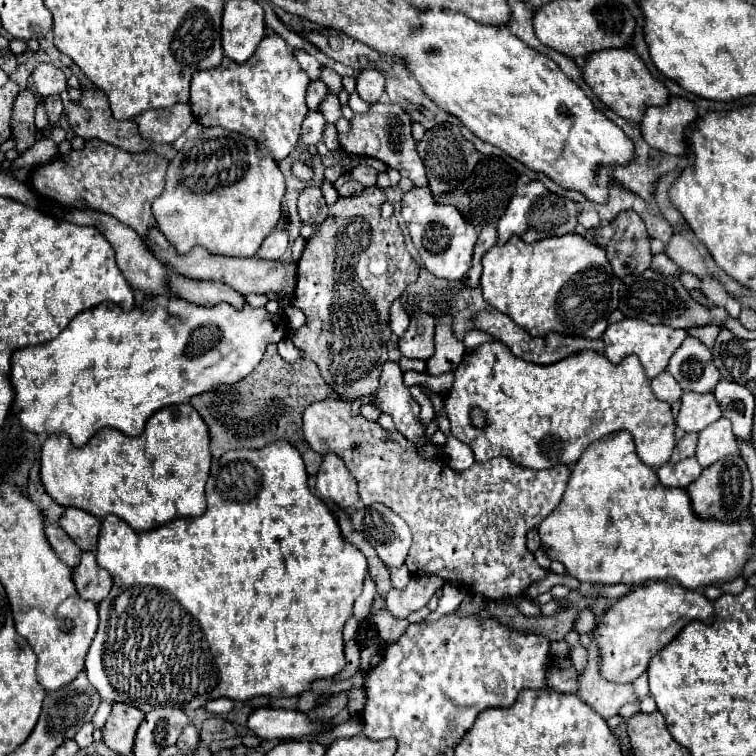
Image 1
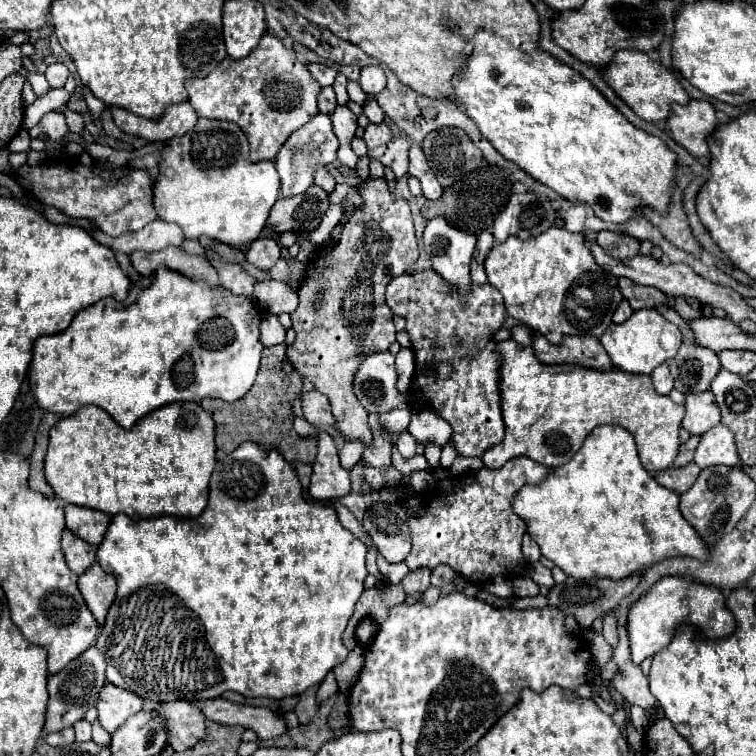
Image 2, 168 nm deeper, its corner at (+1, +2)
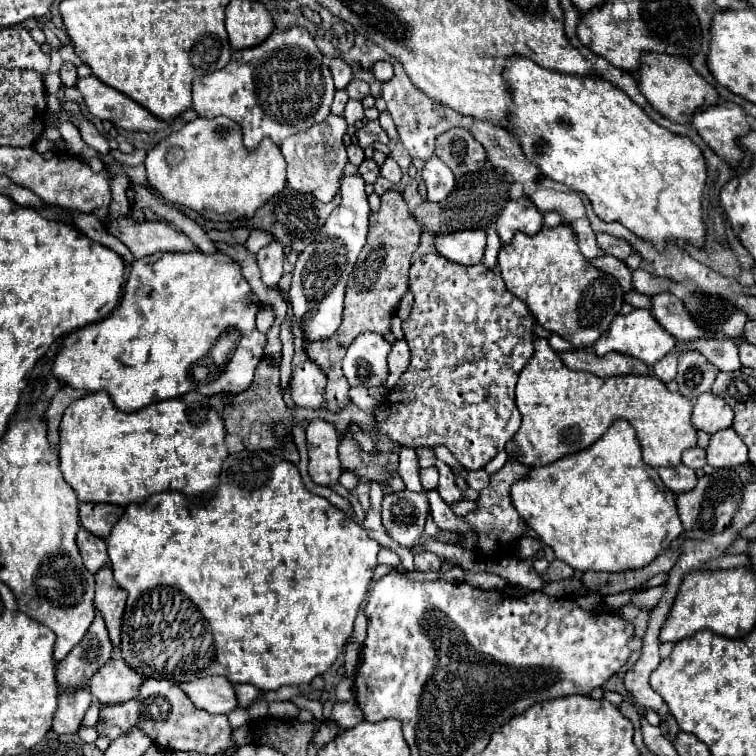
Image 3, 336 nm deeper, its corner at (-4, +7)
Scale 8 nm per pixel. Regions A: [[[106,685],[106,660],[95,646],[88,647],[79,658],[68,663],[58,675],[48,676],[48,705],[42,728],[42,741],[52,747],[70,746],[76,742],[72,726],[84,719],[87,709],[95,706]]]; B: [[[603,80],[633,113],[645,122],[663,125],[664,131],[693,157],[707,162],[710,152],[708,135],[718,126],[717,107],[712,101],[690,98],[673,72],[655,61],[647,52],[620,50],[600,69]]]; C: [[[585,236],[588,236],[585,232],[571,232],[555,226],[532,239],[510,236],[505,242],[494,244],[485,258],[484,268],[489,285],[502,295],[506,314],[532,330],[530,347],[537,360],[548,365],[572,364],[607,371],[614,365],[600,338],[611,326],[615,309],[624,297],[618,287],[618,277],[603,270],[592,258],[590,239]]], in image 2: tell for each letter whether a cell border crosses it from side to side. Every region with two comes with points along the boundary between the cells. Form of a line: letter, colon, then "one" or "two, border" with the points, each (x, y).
A: two, border (71, 727), (68, 726), (56, 732), (51, 732), (43, 739)
B: two, border (690, 99), (684, 104), (674, 102), (669, 107), (669, 112), (663, 124)
C: two, border (532, 331), (539, 332), (553, 344), (559, 344), (566, 334), (588, 334), (599, 339)

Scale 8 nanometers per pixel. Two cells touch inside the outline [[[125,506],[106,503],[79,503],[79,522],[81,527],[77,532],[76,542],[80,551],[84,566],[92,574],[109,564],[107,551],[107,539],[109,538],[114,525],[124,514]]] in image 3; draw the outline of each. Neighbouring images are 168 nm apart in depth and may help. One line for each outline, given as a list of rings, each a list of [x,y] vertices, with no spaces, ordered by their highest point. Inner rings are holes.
[[[79,503],[79,522],[91,534],[108,539],[125,506],[106,503]]]
[[[80,527],[76,537],[77,546],[80,551],[84,566],[92,574],[109,564],[107,551],[107,539],[91,534],[84,527]]]

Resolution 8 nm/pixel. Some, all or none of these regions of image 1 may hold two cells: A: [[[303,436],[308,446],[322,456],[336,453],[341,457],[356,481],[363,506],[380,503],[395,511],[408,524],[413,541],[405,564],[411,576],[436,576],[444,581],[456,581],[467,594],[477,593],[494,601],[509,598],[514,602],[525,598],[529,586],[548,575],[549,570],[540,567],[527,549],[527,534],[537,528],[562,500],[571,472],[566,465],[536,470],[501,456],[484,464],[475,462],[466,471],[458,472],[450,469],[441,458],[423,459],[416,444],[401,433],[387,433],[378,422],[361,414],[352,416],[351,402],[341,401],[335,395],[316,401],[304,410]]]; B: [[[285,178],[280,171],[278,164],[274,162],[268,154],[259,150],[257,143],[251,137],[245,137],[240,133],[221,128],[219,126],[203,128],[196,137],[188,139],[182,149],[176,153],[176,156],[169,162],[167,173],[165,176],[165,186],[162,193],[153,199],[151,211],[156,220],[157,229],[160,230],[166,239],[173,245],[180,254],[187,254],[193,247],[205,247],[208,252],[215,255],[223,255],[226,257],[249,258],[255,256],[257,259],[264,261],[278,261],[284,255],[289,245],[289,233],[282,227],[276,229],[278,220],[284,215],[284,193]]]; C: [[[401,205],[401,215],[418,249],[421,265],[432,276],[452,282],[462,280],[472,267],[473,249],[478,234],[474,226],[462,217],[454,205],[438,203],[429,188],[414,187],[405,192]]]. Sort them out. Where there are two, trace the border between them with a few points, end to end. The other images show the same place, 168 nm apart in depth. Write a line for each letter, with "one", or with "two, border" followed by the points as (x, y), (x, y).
A: one
B: two, border (275, 228), (261, 241), (255, 255)
C: one

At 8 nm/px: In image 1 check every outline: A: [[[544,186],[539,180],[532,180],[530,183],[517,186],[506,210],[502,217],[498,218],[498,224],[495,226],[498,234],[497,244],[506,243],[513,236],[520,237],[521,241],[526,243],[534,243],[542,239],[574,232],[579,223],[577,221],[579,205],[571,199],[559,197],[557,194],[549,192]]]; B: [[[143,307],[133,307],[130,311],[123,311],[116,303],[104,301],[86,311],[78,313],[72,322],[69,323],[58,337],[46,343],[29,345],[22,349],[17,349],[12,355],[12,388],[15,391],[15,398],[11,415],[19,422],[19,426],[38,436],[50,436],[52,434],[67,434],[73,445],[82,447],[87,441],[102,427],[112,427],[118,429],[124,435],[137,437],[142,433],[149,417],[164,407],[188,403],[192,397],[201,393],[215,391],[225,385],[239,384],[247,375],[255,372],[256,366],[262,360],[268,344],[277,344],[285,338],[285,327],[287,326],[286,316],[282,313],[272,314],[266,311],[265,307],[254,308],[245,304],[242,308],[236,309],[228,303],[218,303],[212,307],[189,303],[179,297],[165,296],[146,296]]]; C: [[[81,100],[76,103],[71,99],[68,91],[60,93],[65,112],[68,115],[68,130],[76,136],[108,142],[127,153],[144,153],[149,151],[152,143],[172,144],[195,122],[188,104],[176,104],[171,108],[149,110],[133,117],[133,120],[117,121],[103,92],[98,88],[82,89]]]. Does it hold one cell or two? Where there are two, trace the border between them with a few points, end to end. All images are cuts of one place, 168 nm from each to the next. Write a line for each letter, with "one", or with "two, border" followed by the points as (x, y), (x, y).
A: one
B: one
C: two, border (133, 119), (139, 134), (152, 142)

